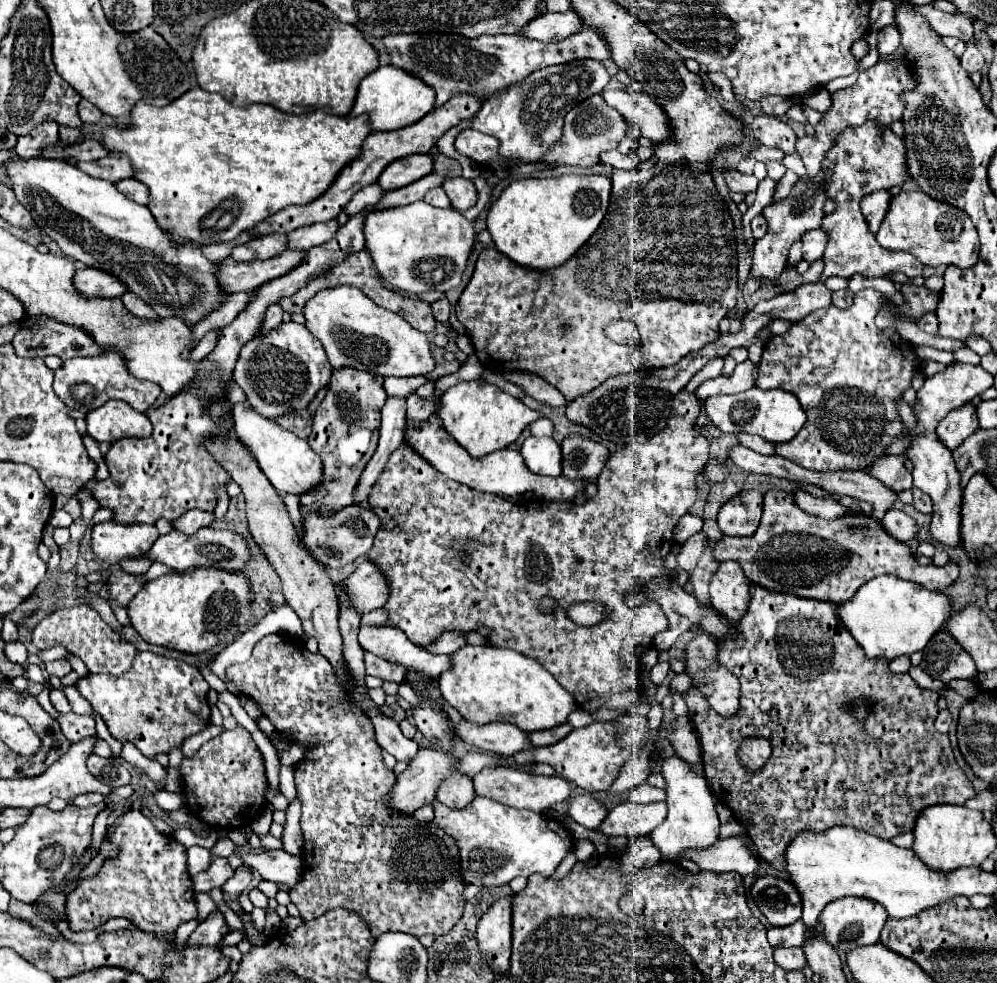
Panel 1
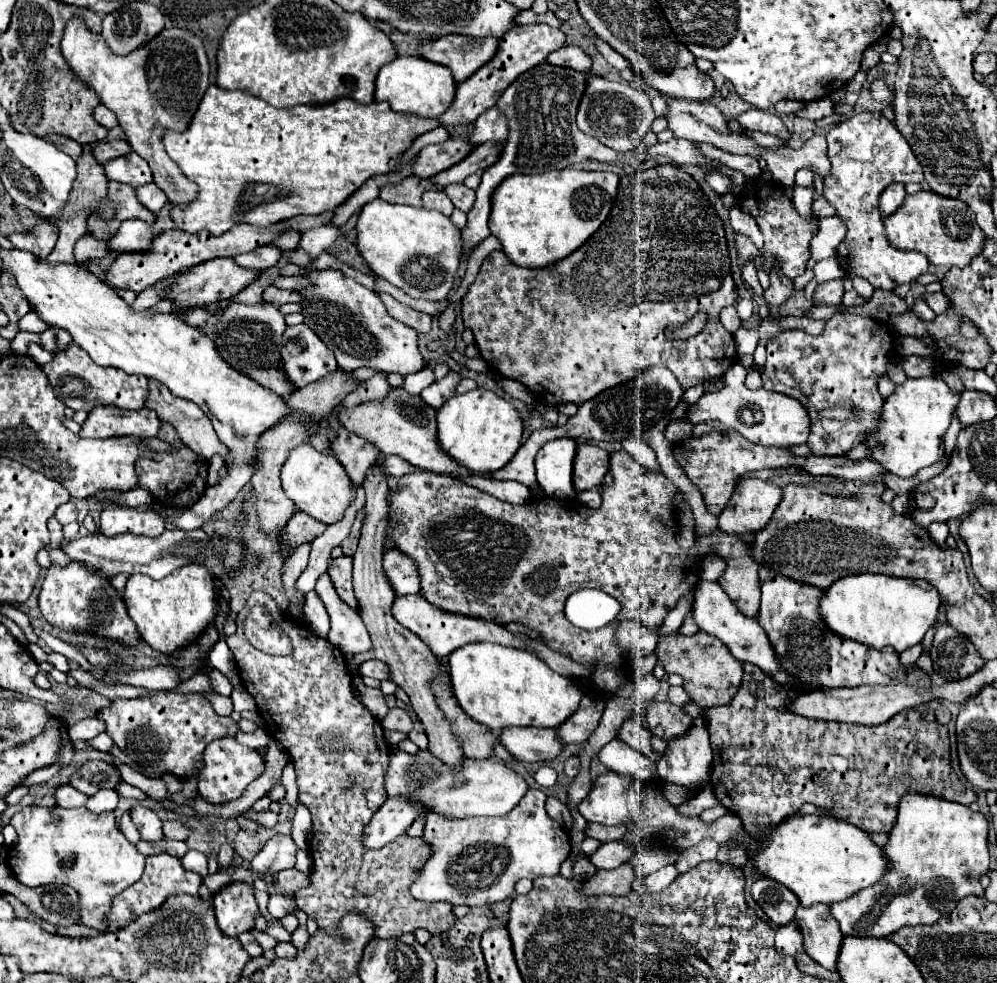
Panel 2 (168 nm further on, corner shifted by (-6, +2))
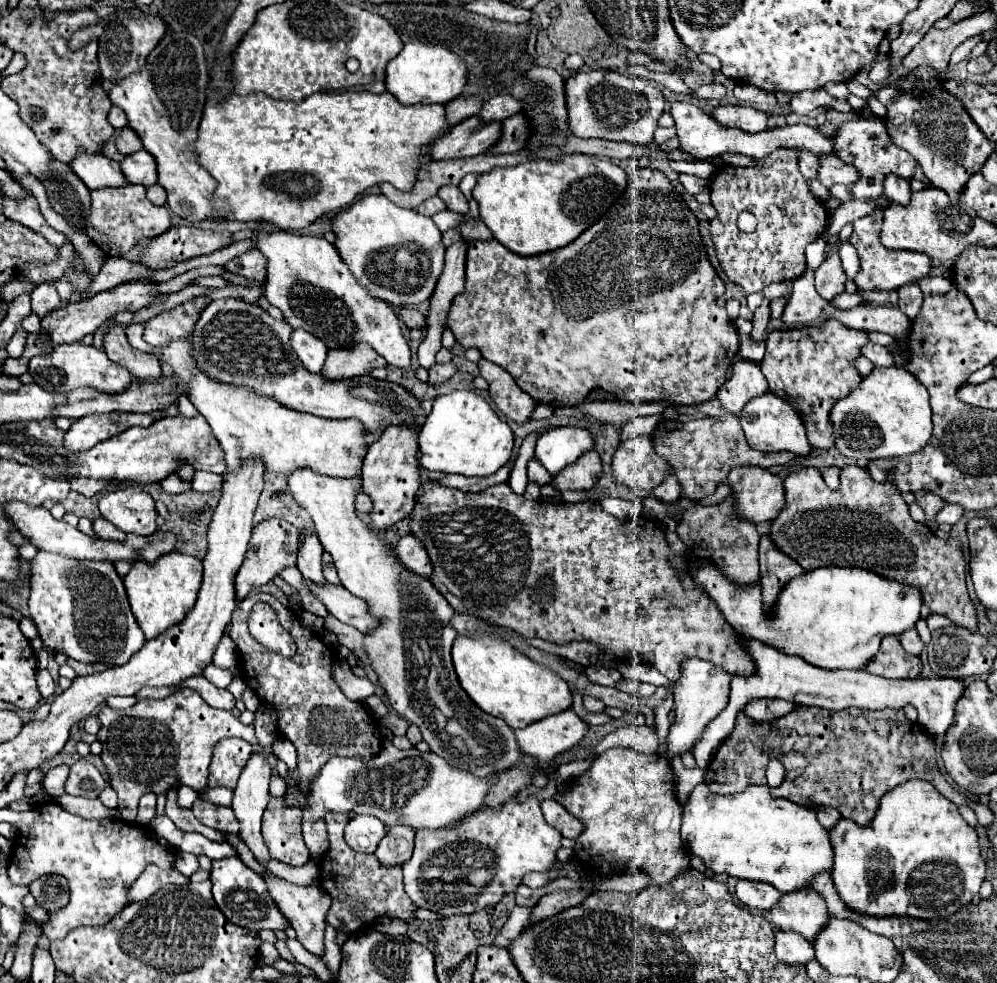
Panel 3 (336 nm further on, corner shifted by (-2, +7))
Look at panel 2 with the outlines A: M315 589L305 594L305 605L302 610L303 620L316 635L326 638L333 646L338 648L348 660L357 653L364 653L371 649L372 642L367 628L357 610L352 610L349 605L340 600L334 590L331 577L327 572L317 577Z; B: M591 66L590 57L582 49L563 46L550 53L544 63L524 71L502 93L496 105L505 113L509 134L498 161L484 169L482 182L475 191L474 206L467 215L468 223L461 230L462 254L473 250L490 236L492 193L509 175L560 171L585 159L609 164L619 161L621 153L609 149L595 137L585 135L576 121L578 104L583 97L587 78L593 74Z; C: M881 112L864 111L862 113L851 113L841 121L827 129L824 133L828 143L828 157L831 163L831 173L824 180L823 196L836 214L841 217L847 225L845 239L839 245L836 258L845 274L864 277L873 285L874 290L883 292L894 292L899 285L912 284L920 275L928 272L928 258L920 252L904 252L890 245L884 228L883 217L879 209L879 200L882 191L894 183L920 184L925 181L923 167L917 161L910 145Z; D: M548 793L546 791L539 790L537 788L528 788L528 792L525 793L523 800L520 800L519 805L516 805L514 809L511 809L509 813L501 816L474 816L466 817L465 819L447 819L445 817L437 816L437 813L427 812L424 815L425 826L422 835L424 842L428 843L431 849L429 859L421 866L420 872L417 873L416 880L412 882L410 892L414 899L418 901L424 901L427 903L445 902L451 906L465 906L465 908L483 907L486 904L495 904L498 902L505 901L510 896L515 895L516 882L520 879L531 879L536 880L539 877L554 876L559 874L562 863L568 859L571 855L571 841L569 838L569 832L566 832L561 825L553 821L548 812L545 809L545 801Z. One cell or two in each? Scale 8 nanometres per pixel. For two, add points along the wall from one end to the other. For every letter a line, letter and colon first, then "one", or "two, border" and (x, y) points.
A: two, border (314, 590), (329, 620), (326, 637)
B: two, border (545, 62), (579, 71), (590, 70)
C: one
D: one

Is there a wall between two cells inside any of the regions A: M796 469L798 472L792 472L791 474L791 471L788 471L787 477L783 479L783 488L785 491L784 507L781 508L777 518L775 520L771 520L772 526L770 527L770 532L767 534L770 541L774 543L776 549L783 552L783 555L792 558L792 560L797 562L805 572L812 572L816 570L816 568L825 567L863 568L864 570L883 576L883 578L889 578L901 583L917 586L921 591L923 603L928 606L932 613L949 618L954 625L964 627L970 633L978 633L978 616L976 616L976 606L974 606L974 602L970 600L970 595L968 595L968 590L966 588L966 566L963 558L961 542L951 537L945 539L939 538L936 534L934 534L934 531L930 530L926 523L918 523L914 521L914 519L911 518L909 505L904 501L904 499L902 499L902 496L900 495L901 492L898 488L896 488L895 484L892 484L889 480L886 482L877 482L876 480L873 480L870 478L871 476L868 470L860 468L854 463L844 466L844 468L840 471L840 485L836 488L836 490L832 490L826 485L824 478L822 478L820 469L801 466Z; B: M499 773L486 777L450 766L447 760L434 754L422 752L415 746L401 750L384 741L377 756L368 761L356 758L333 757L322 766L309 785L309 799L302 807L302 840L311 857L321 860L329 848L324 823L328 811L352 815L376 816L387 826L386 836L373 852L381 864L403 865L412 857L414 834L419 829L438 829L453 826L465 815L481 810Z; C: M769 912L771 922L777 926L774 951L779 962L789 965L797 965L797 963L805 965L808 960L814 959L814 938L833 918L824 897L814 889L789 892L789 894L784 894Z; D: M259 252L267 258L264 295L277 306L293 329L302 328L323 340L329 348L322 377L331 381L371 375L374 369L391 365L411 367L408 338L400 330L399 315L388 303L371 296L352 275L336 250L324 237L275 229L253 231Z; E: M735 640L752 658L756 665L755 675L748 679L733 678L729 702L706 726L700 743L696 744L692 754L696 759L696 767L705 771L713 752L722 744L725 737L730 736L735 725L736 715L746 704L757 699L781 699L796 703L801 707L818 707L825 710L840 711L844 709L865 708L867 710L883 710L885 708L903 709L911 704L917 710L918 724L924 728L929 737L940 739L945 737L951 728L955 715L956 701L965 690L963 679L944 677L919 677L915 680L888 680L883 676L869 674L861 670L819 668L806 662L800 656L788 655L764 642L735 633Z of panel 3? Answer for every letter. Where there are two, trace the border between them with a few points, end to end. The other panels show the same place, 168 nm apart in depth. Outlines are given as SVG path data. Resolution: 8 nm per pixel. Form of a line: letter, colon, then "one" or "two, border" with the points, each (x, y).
A: one
B: two, border (387, 827), (398, 823), (406, 824), (414, 831)
C: two, border (777, 930), (795, 931), (812, 944)
D: two, border (329, 349), (349, 348), (356, 343), (367, 343), (387, 364)
E: one

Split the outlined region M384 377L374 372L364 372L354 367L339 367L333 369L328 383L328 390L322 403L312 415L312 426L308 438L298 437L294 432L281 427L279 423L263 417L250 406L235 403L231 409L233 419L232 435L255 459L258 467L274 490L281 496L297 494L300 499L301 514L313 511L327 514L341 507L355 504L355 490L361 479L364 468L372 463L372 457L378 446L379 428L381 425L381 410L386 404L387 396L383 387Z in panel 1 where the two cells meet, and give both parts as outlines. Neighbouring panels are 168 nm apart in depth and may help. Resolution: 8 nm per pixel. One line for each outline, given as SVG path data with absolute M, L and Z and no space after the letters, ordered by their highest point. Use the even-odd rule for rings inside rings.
M354 367L333 369L326 395L312 415L311 432L307 438L312 450L322 460L322 482L299 496L302 515L313 511L327 514L355 504L355 490L378 446L381 410L387 401L383 381L382 375Z
M235 403L231 409L231 418L233 419L232 435L237 437L237 441L255 459L258 467L274 490L281 496L286 494L303 495L308 490L318 486L322 482L322 460L315 453L307 438L298 437L294 432L281 427L279 423L263 417L250 406L246 407L243 403Z

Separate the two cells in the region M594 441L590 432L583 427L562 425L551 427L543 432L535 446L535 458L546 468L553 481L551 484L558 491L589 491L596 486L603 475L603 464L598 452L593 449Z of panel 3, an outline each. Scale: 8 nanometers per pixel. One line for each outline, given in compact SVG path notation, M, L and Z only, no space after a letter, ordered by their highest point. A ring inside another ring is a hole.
M562 425L543 432L535 446L535 458L546 468L552 479L561 470L571 466L587 450L593 449L594 441L590 432L583 427Z
M587 450L577 458L574 464L566 466L559 475L551 481L558 491L589 491L596 486L603 475L603 464L596 450Z

